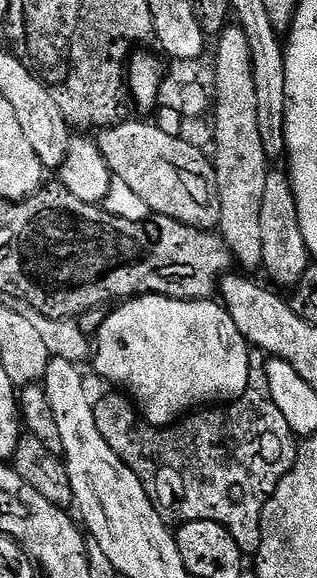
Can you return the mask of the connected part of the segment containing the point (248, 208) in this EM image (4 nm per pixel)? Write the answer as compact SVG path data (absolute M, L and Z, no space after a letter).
M228 25L224 27L223 34L218 36L215 47L215 87L213 91L213 116L215 115L215 155L213 151L213 162L215 172L217 173L217 185L219 186L219 196L221 197L221 221L217 228L218 234L223 236L223 240L227 242L227 247L231 250L231 258L236 264L239 263L244 272L254 273L259 271L263 265L261 257L261 197L265 190L265 177L269 170L269 160L265 153L265 145L261 145L261 129L257 129L257 85L253 81L253 61L251 60L251 46L249 45L249 37L238 25Z

